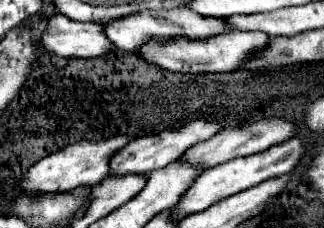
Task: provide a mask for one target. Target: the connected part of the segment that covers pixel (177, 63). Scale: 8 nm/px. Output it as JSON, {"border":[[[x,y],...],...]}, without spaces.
{"border":[[[232,31],[224,35],[214,35],[212,39],[172,39],[172,43],[148,43],[144,51],[136,51],[144,59],[164,67],[168,71],[180,73],[210,73],[210,71],[234,71],[240,67],[256,49],[262,49],[268,43],[268,35],[264,33],[242,33]]]}

